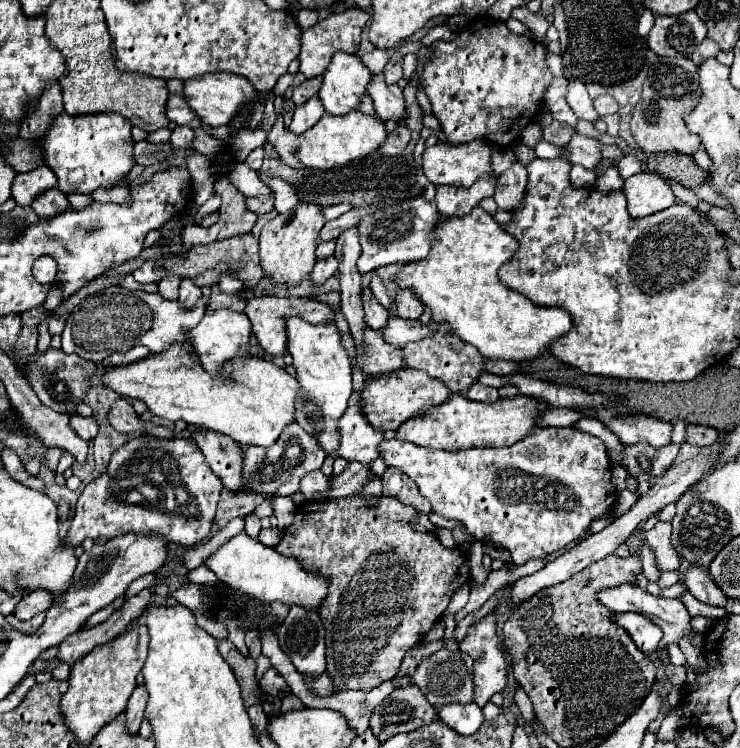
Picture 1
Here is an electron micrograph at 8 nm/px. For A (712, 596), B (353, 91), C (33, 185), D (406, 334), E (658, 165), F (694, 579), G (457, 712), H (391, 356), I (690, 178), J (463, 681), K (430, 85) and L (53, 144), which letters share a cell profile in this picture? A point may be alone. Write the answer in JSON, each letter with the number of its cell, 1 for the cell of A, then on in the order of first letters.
{"A":1,"B":2,"C":3,"D":4,"E":5,"F":1,"G":6,"H":7,"I":5,"J":8,"K":9,"L":10}

